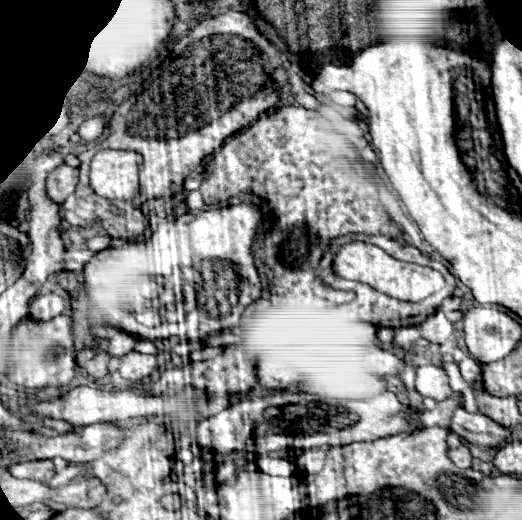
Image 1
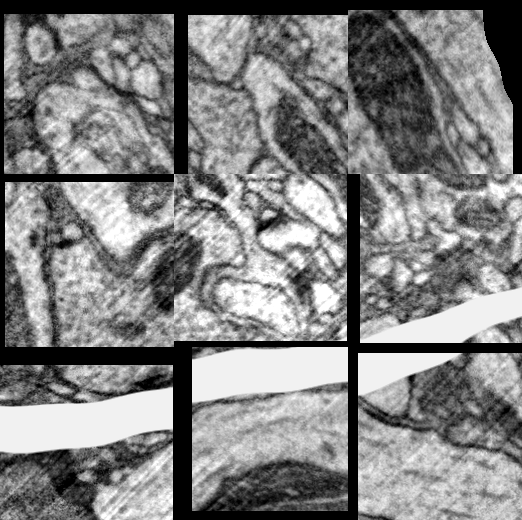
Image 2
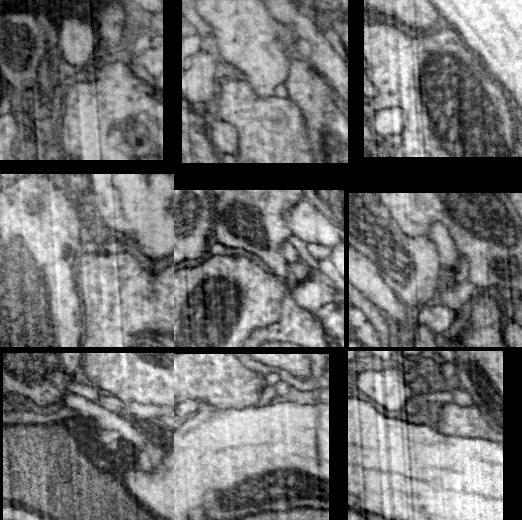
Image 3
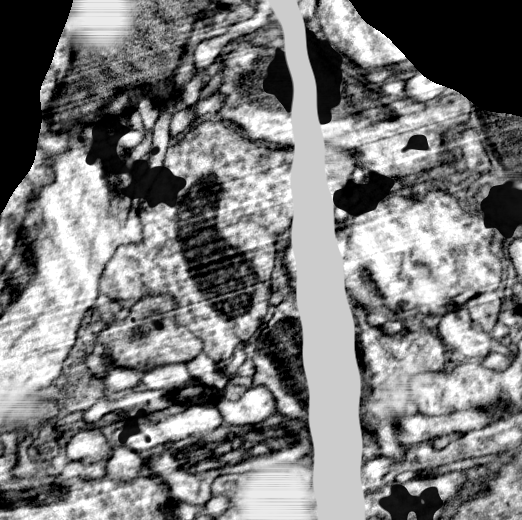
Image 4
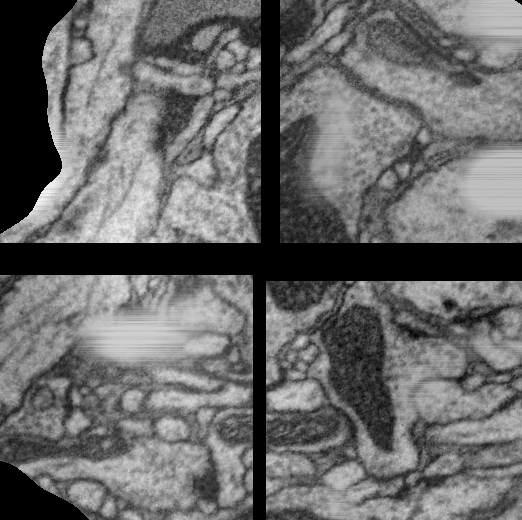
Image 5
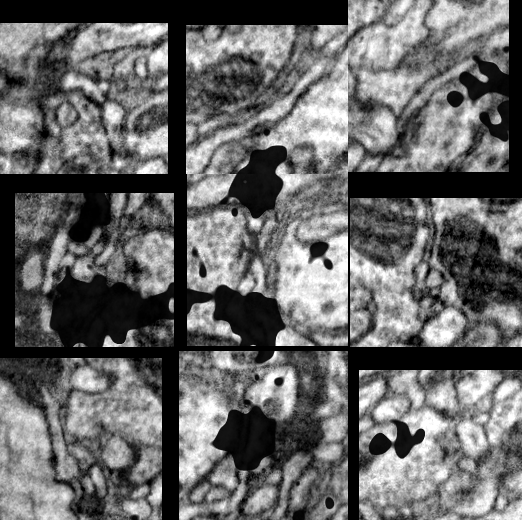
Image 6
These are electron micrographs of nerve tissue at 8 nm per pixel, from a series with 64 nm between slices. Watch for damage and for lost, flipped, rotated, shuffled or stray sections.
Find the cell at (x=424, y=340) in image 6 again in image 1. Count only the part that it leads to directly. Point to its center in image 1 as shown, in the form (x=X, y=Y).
(x=273, y=369)

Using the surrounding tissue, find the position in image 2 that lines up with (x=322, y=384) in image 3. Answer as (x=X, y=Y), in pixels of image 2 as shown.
(x=305, y=334)

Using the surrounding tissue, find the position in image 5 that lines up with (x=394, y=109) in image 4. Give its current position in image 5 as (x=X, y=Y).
(x=468, y=75)

